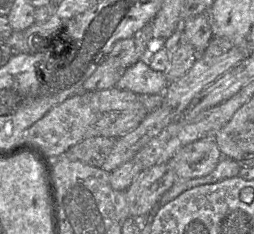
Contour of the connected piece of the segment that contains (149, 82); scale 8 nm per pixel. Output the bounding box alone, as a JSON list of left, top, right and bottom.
[116,60,168,94]

